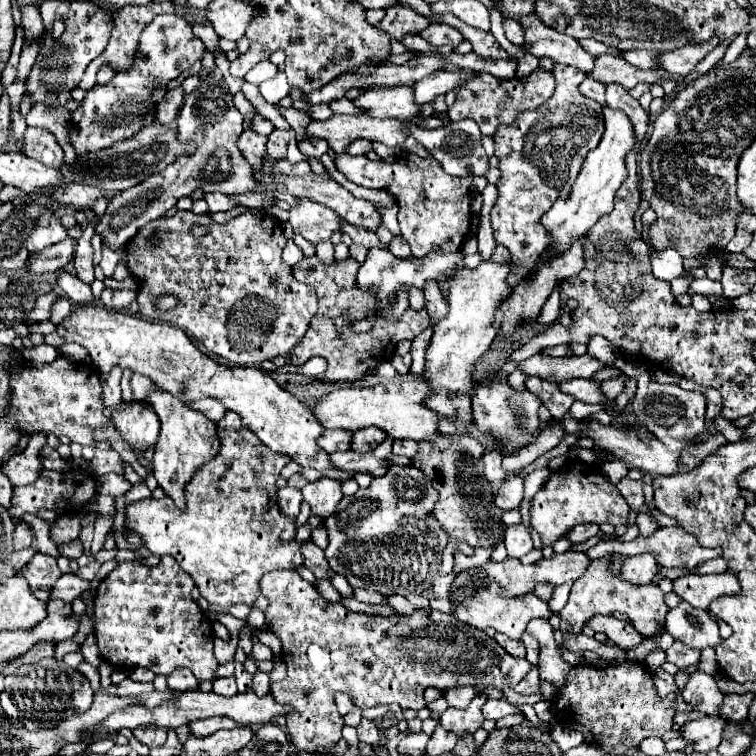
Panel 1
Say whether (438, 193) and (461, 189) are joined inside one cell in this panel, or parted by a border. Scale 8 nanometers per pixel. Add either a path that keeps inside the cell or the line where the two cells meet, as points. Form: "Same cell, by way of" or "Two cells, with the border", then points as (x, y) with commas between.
Same cell, by way of (450, 193)

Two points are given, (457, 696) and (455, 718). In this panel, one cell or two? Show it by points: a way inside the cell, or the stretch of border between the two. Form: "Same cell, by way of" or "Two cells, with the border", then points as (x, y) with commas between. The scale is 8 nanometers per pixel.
Two cells, with the border (449, 706), (458, 709), (465, 709), (477, 694), (482, 693)

